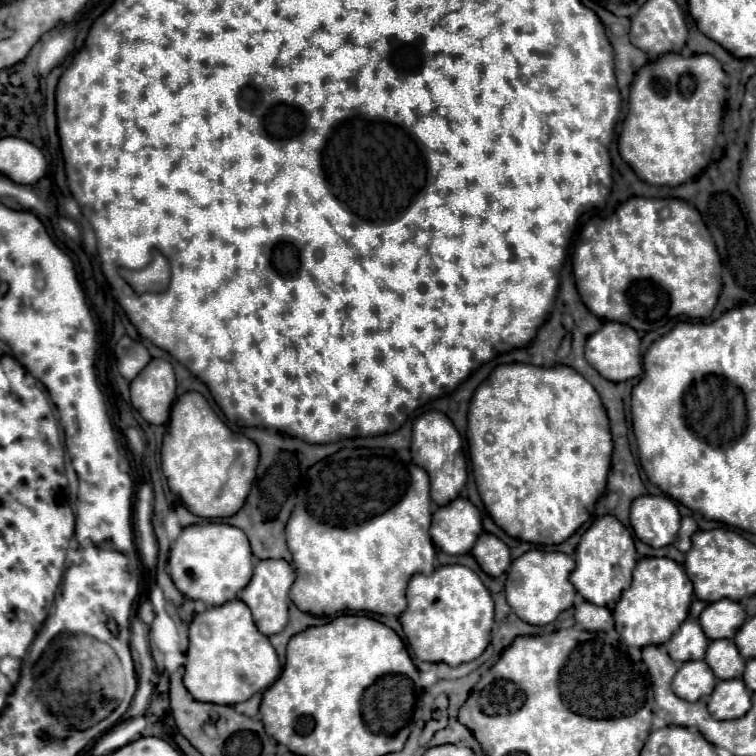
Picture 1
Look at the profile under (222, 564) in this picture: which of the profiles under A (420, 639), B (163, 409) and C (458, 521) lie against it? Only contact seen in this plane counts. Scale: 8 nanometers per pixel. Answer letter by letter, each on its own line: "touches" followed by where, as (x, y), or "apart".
A: apart
B: apart
C: apart

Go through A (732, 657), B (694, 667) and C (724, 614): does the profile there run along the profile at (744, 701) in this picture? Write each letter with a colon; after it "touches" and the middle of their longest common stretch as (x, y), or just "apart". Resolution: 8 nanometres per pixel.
A: touches (729, 678)
B: touches (712, 691)
C: apart

